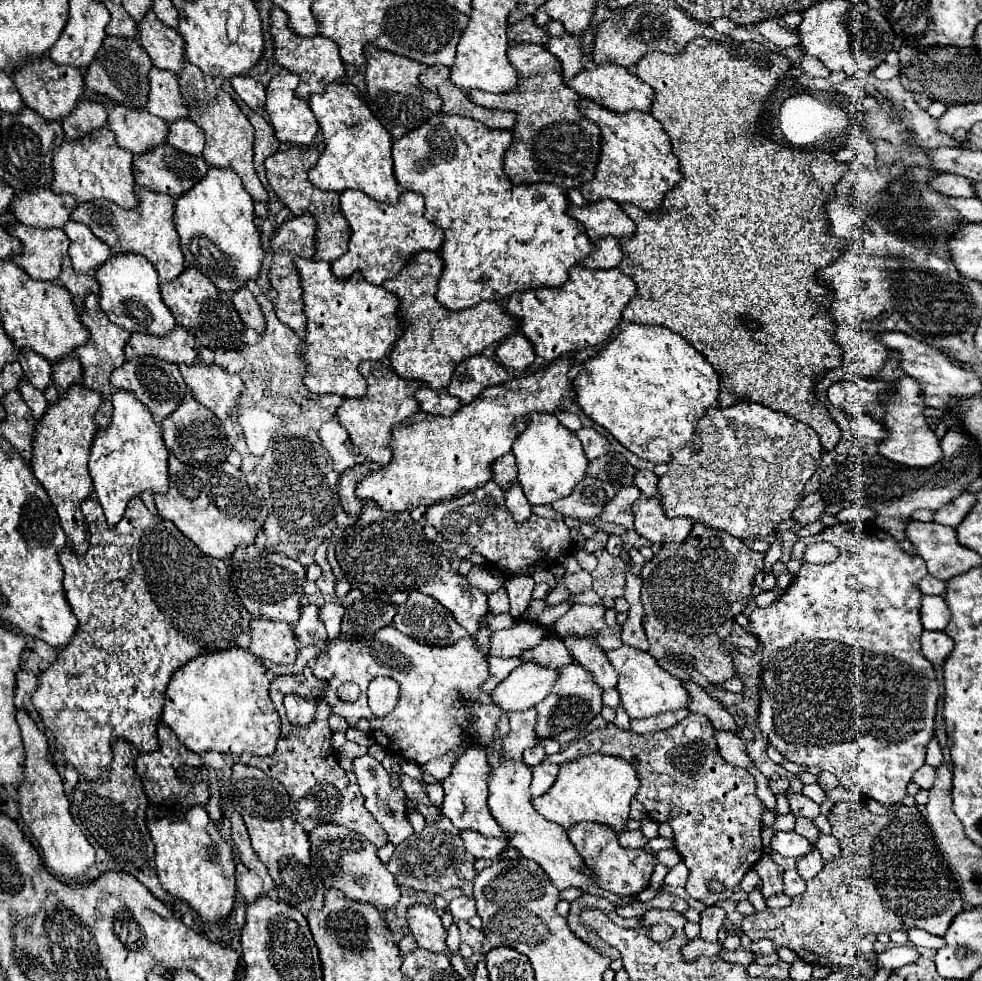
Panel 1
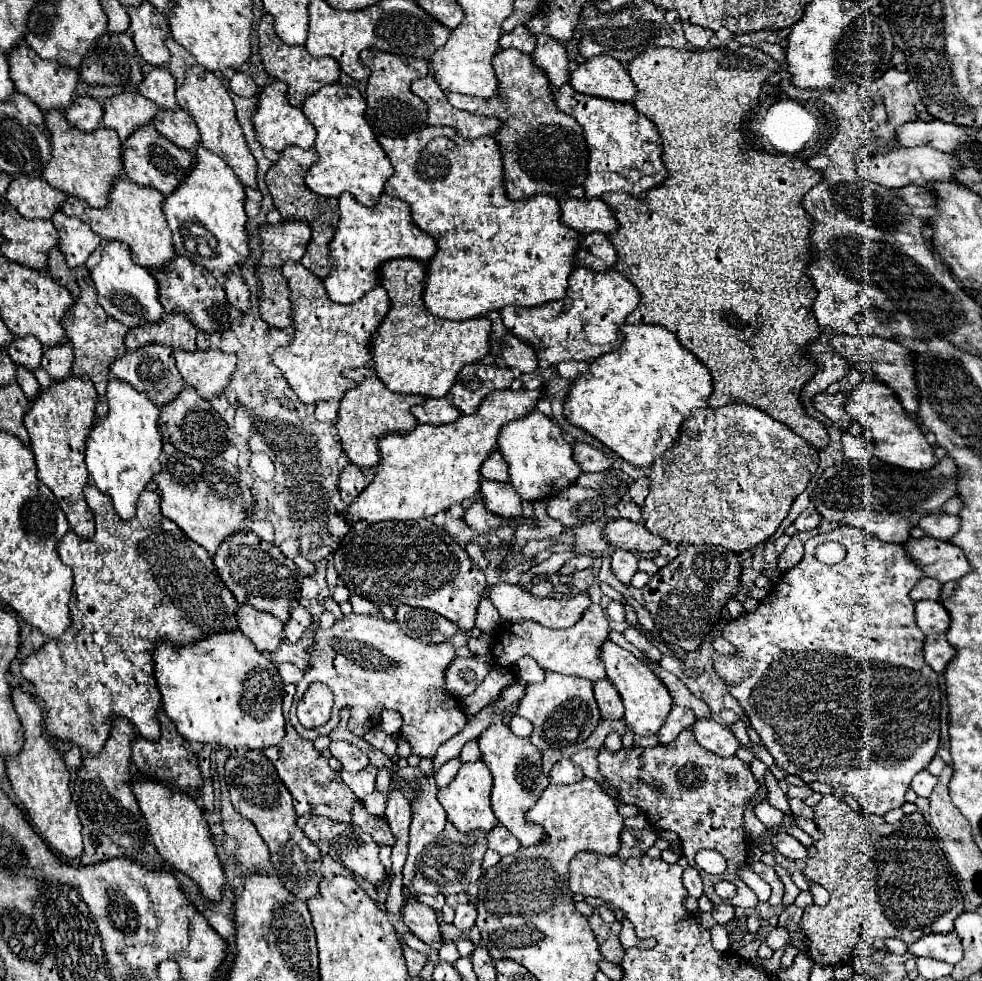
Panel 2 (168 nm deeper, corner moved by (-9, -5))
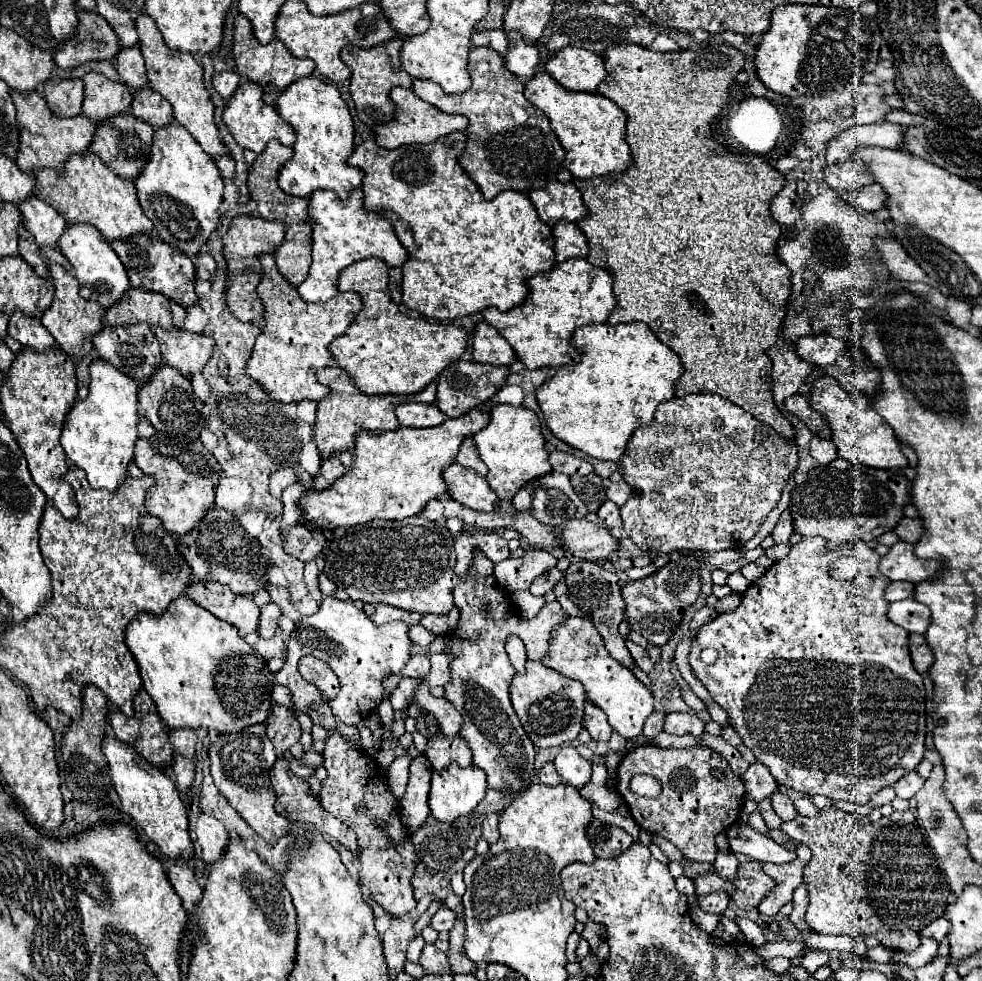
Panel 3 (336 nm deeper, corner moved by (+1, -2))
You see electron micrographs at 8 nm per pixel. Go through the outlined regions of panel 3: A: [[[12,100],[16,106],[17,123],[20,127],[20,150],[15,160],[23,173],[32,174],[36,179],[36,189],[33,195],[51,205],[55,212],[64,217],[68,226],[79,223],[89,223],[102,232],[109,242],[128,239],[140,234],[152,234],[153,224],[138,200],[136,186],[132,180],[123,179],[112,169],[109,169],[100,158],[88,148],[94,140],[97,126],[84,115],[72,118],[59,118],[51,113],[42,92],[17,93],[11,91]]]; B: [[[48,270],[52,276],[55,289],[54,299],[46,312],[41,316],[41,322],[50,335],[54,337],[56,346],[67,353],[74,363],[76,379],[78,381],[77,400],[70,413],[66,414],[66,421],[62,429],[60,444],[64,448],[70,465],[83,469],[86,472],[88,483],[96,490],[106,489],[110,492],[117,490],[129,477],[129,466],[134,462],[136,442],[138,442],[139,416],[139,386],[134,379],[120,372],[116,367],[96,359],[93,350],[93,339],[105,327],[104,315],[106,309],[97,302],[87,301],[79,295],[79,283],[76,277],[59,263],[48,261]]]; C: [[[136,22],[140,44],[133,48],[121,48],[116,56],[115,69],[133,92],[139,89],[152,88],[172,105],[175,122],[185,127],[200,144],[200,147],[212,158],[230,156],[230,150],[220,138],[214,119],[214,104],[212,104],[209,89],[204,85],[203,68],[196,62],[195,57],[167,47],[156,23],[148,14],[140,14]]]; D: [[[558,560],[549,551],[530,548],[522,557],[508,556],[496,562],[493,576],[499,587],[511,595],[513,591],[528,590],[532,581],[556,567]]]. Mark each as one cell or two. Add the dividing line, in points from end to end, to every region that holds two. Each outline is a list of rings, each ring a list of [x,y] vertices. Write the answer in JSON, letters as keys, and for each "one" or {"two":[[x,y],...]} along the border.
{"A":{"two":[[88,149],[81,155],[73,155],[60,173],[48,167],[39,168],[31,173]]},"B":{"two":[[95,358],[88,367],[88,391],[86,397],[83,399],[77,398]]},"C":{"two":[[139,46],[138,48],[147,68],[146,75],[149,87]]},"D":"one"}

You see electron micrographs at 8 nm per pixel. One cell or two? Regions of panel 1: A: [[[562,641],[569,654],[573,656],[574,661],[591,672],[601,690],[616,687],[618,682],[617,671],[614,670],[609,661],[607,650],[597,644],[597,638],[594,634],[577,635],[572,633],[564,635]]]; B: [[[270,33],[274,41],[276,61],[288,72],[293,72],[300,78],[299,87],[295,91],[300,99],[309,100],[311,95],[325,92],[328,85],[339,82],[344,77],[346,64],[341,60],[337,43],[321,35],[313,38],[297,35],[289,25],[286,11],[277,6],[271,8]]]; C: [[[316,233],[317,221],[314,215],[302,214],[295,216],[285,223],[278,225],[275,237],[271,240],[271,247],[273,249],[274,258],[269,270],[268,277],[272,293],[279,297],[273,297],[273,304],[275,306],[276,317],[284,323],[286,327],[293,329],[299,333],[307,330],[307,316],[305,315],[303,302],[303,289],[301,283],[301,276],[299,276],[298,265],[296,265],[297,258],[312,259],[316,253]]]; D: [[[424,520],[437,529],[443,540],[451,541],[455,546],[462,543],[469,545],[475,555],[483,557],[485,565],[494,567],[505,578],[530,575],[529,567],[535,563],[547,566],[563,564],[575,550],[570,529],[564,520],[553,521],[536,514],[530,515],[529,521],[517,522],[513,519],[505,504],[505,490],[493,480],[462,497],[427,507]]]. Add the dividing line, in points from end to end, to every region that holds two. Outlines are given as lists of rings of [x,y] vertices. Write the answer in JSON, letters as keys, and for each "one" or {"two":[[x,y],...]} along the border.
{"A":"one","B":"one","C":"one","D":"one"}

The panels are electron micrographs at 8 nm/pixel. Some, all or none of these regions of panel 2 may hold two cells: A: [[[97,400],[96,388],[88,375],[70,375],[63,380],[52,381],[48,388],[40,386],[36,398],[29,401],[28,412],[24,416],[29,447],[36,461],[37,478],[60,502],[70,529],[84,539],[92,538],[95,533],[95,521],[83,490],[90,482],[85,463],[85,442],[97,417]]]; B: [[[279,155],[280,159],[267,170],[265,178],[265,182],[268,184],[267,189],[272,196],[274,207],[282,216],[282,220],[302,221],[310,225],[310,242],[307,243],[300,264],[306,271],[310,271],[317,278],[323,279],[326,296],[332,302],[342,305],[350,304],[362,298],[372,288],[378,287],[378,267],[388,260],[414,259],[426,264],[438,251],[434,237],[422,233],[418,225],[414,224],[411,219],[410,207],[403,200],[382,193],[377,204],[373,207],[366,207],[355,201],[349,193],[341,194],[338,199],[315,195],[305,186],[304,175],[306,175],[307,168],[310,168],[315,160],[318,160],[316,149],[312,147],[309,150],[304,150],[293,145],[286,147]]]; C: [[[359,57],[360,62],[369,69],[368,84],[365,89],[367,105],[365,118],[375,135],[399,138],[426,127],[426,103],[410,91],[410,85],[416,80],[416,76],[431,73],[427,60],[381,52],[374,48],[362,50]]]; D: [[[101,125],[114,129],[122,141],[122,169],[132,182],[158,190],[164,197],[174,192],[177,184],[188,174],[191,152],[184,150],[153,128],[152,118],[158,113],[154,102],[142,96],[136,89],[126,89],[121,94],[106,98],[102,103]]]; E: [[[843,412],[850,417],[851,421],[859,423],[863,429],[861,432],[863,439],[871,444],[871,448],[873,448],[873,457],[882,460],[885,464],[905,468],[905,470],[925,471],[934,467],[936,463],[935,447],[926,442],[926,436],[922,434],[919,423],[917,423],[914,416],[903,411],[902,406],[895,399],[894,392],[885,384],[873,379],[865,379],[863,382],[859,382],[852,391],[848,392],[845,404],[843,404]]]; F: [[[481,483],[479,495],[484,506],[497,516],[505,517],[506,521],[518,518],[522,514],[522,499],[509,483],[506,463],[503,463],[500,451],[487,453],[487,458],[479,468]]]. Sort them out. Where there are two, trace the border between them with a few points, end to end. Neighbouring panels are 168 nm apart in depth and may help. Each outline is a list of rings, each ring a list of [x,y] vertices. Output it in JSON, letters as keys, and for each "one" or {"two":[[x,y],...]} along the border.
{"A":"one","B":{"two":[[337,199],[338,220],[328,244],[330,269],[323,279]]},"C":"one","D":{"two":[[150,123],[138,127],[123,143]]},"E":"one","F":{"two":[[481,477],[495,481],[508,482]]}}

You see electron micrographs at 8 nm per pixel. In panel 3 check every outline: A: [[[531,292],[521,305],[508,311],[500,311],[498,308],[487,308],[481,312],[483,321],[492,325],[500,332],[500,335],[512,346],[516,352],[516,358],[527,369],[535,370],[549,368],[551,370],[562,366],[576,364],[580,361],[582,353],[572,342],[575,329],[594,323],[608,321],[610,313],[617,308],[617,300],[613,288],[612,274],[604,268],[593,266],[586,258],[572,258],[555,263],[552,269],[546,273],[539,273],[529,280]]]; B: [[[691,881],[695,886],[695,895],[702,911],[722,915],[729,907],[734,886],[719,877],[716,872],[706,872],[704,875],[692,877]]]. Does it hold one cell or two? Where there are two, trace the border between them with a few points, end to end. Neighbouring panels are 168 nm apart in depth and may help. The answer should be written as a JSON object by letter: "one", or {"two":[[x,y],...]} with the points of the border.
{"A":"one","B":{"two":[[697,896],[705,895],[716,889],[721,889],[730,896]]}}

